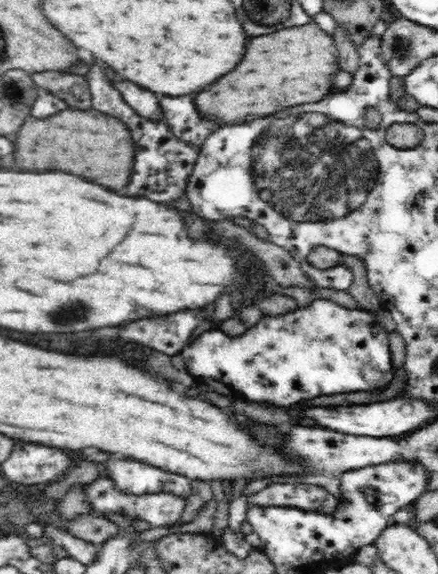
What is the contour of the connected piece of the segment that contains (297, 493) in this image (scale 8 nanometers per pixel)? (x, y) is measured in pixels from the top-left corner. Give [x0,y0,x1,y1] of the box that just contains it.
[247,482,339,514]

